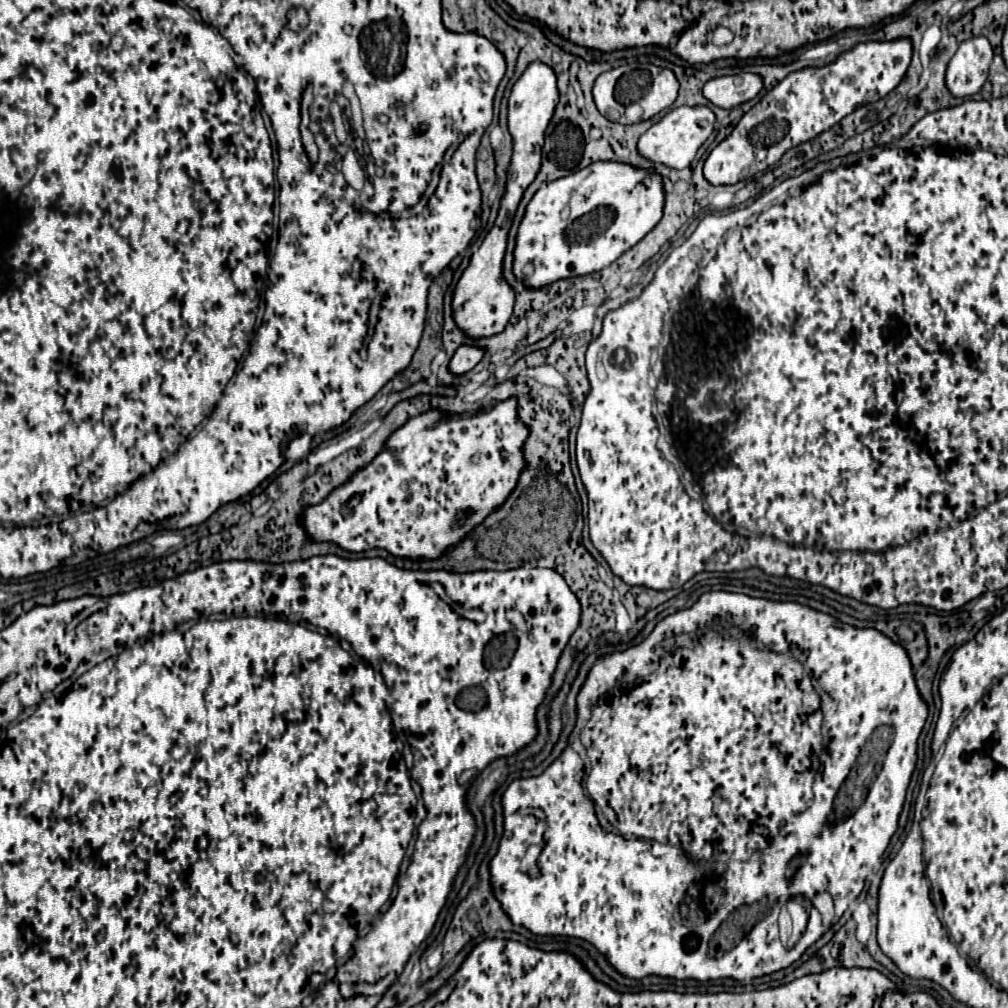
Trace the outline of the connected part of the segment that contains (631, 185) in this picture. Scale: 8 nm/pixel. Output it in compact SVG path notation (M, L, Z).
M593 162L585 170L545 184L525 206L513 250L513 274L529 290L545 288L561 278L599 272L635 246L661 220L665 204L661 178L651 170L639 170L619 162Z

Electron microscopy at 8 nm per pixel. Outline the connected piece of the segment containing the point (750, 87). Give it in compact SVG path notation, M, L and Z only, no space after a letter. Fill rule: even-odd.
M757 74L713 78L703 86L703 96L719 108L735 108L759 94L763 82Z

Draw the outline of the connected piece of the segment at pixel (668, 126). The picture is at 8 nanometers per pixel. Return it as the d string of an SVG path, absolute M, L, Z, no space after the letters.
M681 106L671 110L667 116L663 116L657 124L653 124L637 142L637 152L651 162L659 162L663 166L675 168L675 170L683 170L687 168L697 150L701 148L701 144L713 134L715 128L715 114L707 108L707 106Z

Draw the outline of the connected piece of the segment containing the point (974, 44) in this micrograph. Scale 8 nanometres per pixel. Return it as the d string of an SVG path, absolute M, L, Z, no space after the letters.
M985 36L961 42L955 56L949 60L945 84L953 98L967 98L981 90L993 60L993 48Z

